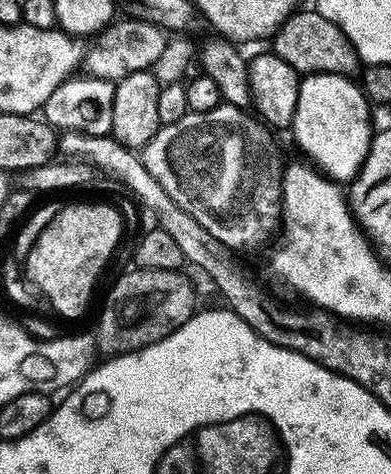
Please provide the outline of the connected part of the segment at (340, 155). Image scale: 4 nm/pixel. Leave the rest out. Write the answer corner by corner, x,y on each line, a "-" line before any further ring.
316,72
300,79
297,110
290,131
306,159
329,180
350,182
369,154
373,135
372,109
362,87
335,72

